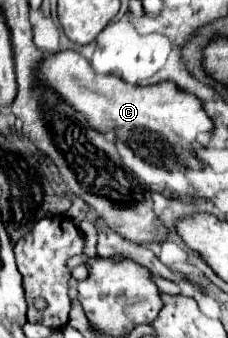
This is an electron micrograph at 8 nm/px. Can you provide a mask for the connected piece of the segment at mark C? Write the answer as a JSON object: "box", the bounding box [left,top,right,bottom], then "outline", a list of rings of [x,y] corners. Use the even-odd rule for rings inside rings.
{"box":[38,50,212,170],"outline":[[[66,50],[56,56],[46,58],[38,68],[38,80],[58,92],[70,106],[82,112],[90,126],[106,134],[114,132],[122,142],[126,142],[132,150],[140,152],[154,164],[164,164],[168,170],[178,168],[182,152],[182,164],[190,168],[198,168],[196,150],[184,152],[182,148],[194,148],[196,136],[204,132],[212,132],[212,120],[206,116],[202,102],[176,88],[174,82],[160,82],[154,86],[130,86],[118,76],[96,74],[86,58],[80,54]]]}

